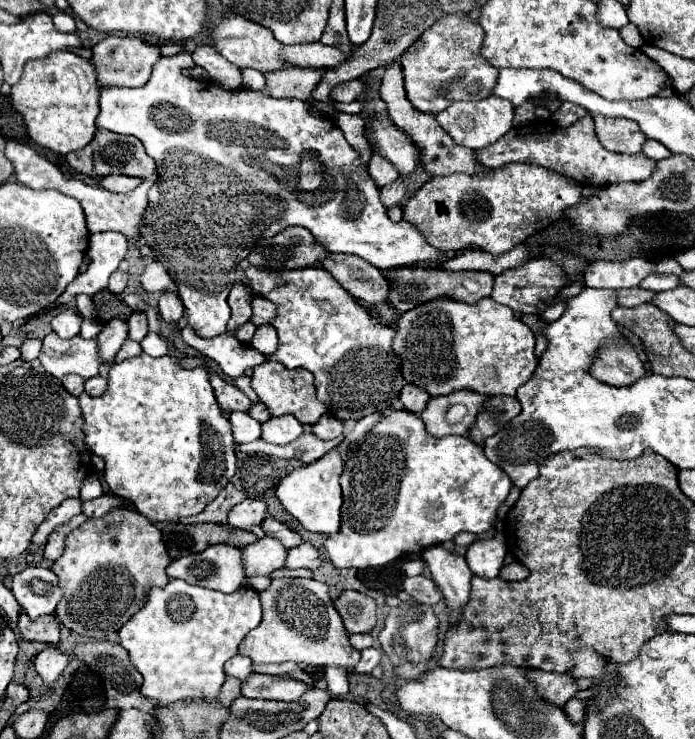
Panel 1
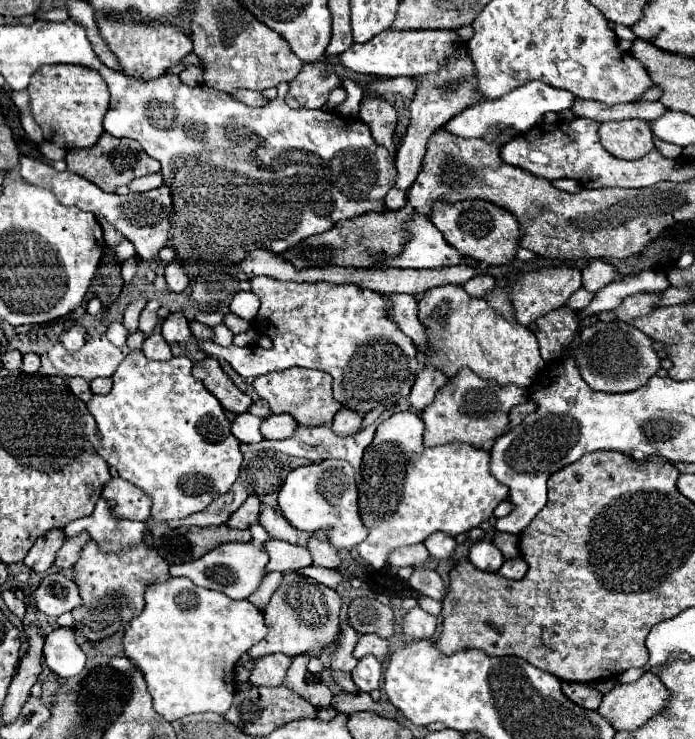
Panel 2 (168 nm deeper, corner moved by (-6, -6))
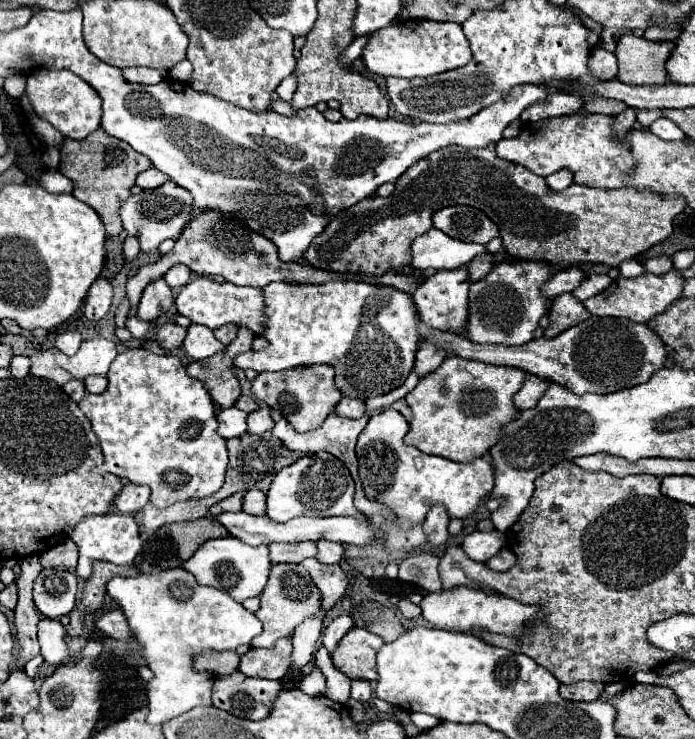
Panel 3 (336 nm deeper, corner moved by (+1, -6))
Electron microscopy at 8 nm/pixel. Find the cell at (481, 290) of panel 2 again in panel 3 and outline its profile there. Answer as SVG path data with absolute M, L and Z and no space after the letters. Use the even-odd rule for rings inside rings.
M484 252L484 254L476 256L476 258L468 264L468 270L470 270L470 280L472 280L472 282L484 278L484 276L492 270L492 254Z

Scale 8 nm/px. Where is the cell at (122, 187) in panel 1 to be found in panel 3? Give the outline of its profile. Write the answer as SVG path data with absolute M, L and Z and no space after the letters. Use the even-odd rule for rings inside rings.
M148 168L148 170L144 170L142 174L138 174L136 184L138 184L140 188L148 190L148 188L158 188L158 186L162 186L162 184L168 182L168 180L170 180L170 176L162 174L162 172L156 170L156 168Z

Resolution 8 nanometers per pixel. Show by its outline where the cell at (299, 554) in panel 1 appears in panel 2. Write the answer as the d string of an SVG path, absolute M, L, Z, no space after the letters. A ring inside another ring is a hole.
M315 536L309 538L307 550L311 552L313 566L323 566L323 568L339 568L341 560L337 556L337 550L327 542L327 540L317 540Z

